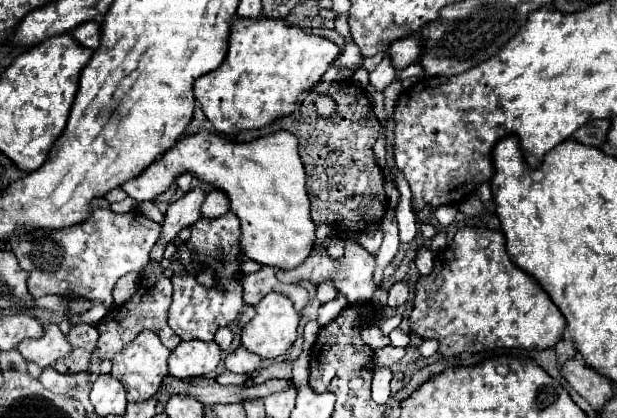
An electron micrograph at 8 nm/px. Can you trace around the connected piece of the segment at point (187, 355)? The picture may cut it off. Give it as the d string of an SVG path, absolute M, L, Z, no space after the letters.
M182 341L168 357L168 375L176 379L196 379L210 375L222 359L220 347L210 341Z

